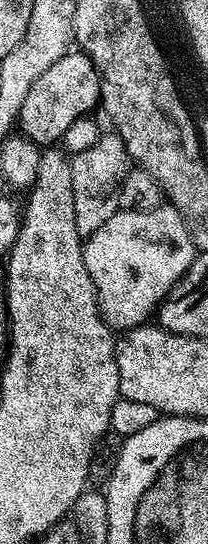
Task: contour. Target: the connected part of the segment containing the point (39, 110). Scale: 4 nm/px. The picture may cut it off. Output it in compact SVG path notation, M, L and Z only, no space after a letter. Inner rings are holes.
M68 52L55 64L45 68L45 72L41 72L25 92L25 102L21 104L17 119L17 130L27 141L46 148L58 143L75 120L88 115L93 106L99 105L99 73L94 64L85 53Z

